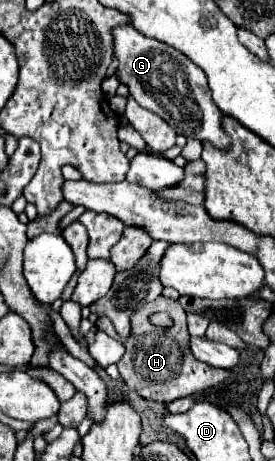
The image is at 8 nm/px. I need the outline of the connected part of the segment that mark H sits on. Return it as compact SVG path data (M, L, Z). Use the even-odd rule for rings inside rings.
M160 295L156 301L144 305L142 309L138 309L132 315L132 337L130 339L120 339L112 321L106 319L106 317L100 317L96 321L96 327L106 331L110 337L118 339L126 347L126 353L122 355L122 359L118 363L120 377L126 381L126 385L130 389L138 391L144 399L170 403L174 399L188 397L188 395L194 395L194 393L202 393L210 387L218 387L232 377L232 371L228 371L228 369L208 367L206 363L200 363L198 359L194 359L192 351L188 351L190 333L188 333L188 323L186 323L186 311L182 309L182 305L178 301L172 301L164 295ZM158 311L166 311L172 317L174 325L172 327L152 325L148 321L148 315L158 313Z

